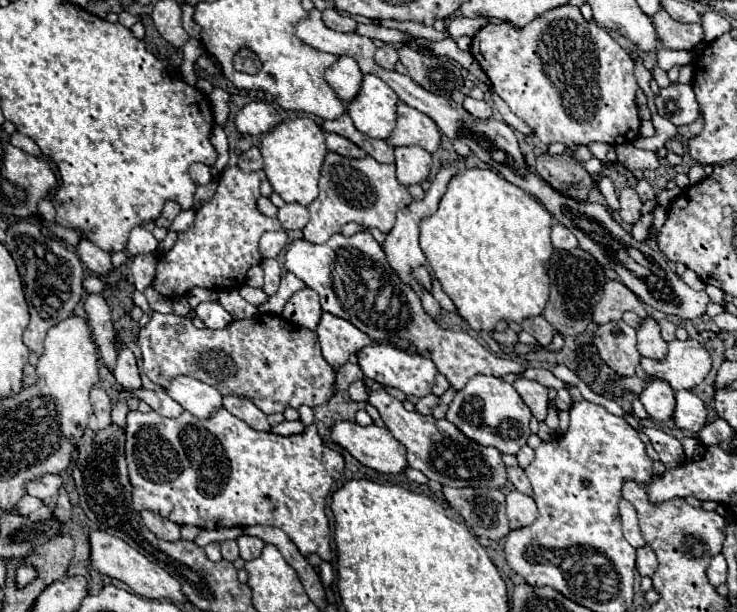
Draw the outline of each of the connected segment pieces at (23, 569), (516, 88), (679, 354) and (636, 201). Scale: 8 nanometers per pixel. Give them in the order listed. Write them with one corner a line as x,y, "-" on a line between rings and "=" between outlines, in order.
22,563
22,565
16,567
16,579
14,579
14,583
16,583
18,589
22,589
22,587
30,585
32,581
36,581
36,577
38,577
38,569
34,565
=
562,5
550,9
518,31
506,23
488,23
474,35
470,53
490,77
494,91
504,99
512,113
532,127
534,135
546,145
622,145
640,137
640,115
634,99
638,89
634,63
628,53
610,37
610,33
604,27
586,21
578,7
=
674,339
668,343
668,355
662,361
641,357
640,365
648,375
666,381
674,391
680,391
698,385
708,375
712,361
702,343
694,339
=
626,187
626,189
622,189
618,199
620,199
620,215
622,215
622,219
626,223
638,221
640,219
640,207
642,207
642,201
640,201
638,193
632,187

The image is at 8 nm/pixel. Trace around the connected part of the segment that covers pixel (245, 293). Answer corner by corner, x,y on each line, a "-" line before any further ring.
244,285
244,287
240,289
240,295
242,295
248,303
252,303
254,307
260,307
262,303
266,303
266,301
268,301
268,295
266,295
262,289
248,287
248,285

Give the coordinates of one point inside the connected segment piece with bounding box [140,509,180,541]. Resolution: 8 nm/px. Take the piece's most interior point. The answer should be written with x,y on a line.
164,528

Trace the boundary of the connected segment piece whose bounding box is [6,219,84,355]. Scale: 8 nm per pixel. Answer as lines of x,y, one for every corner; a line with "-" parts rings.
26,219
10,225
10,229
6,231
6,249
10,251
10,255
18,265
24,291
26,291
26,301
30,307
30,325
24,331
24,343
30,351
42,355
44,337
48,329
58,325
62,319
70,317
74,313
74,307
82,299
84,293
82,263
74,251
66,249
64,241
44,235
36,223

